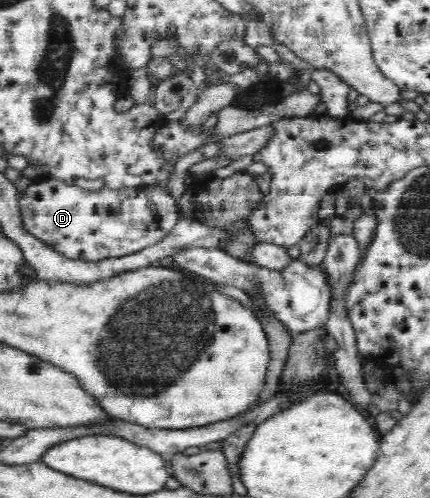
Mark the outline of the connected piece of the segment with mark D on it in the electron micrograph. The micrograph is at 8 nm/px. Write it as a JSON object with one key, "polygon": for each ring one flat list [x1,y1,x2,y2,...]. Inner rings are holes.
{"polygon":[[48,177,47,181,30,184,23,191,19,205,22,227,27,233,66,259,80,261,103,261,130,256,165,239,181,218,180,201,171,197,163,184,144,188,87,190,61,178]]}

